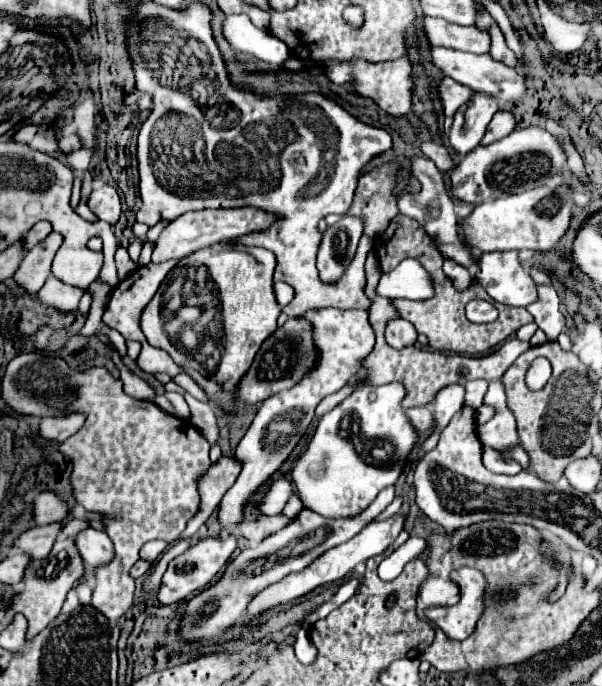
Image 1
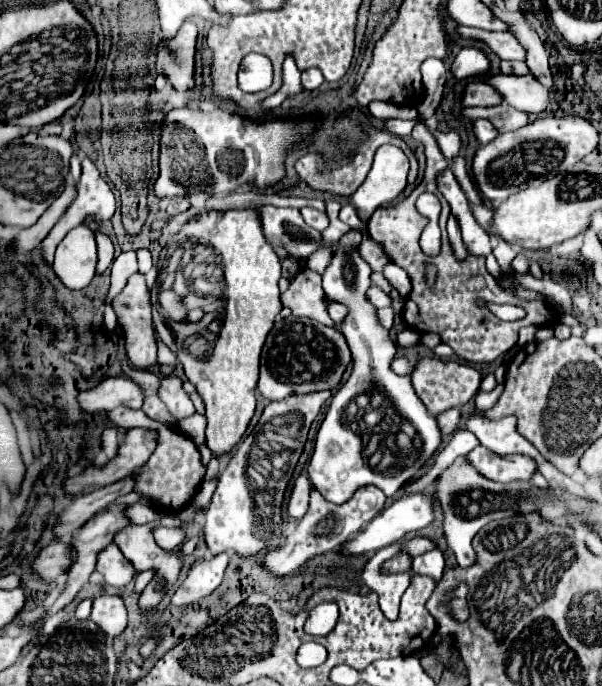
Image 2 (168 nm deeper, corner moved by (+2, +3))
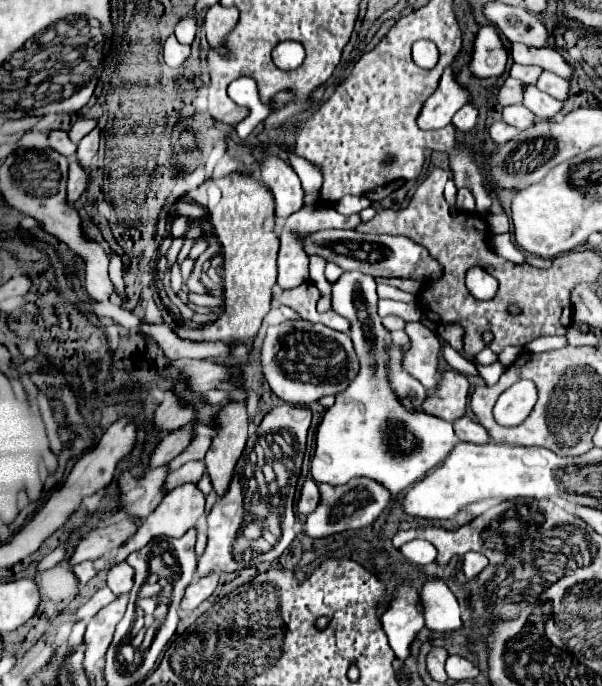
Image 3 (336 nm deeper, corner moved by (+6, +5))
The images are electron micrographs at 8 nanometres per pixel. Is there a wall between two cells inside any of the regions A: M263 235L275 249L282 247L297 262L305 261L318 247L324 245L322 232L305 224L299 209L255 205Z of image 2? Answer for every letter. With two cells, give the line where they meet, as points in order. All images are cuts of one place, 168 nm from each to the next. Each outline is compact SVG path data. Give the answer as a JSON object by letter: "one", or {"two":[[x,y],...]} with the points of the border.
{"A":"one"}

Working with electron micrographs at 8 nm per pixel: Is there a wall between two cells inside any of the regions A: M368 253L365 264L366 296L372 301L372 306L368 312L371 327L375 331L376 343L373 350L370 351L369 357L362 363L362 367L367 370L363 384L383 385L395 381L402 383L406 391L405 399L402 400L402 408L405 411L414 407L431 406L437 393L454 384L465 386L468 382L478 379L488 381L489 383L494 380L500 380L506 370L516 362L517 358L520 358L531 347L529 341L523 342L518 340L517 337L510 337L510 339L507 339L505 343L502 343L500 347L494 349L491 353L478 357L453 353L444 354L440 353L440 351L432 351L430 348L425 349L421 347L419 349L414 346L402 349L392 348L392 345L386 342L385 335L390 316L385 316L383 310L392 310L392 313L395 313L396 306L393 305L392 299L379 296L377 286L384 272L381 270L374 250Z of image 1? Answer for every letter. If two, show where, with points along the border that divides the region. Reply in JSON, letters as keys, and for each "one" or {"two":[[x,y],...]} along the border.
{"A":"one"}

